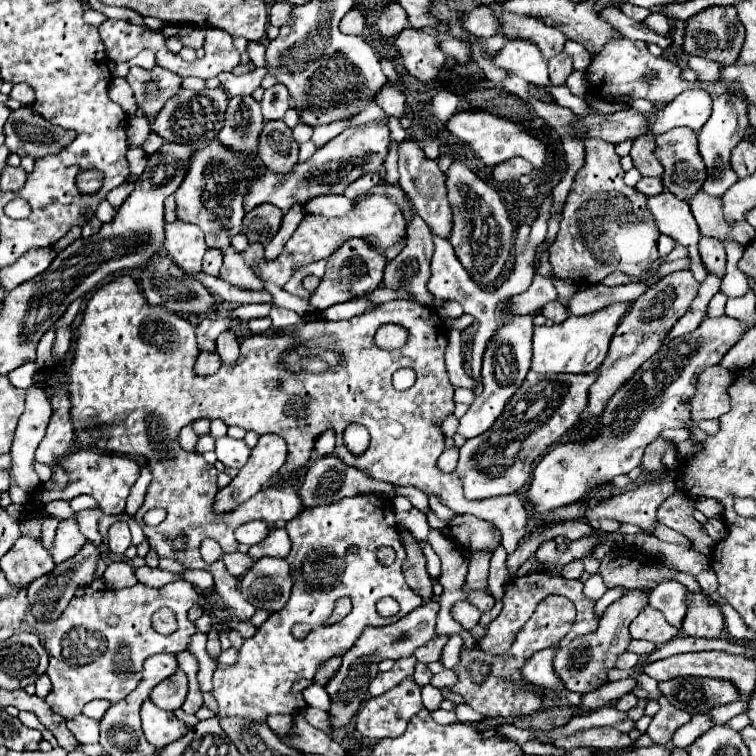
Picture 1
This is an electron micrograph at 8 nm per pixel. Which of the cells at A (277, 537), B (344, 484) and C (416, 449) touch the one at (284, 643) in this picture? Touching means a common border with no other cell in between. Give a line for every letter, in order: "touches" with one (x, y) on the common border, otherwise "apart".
A: touches (290, 541)
B: touches (347, 497)
C: touches (294, 516)

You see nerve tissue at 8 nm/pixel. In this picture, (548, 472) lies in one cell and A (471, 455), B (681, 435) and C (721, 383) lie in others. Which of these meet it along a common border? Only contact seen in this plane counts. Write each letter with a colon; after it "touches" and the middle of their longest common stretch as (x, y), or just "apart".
A: touches (537, 462)
B: touches (671, 428)
C: touches (695, 389)

